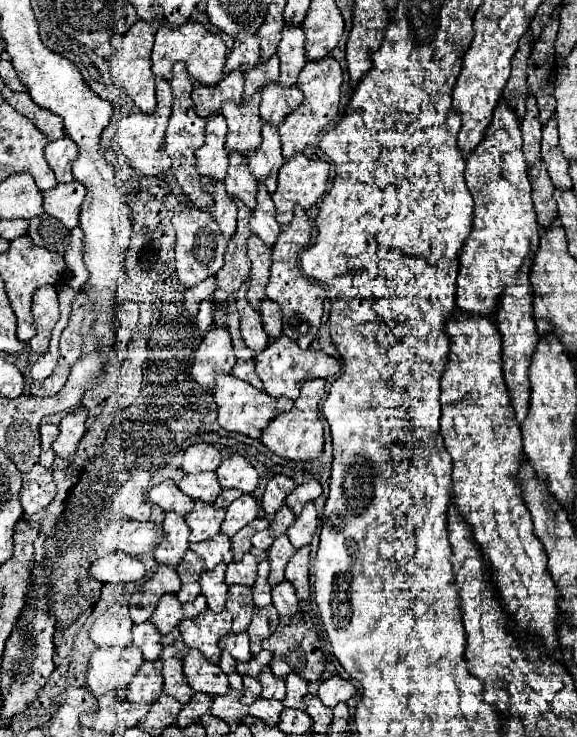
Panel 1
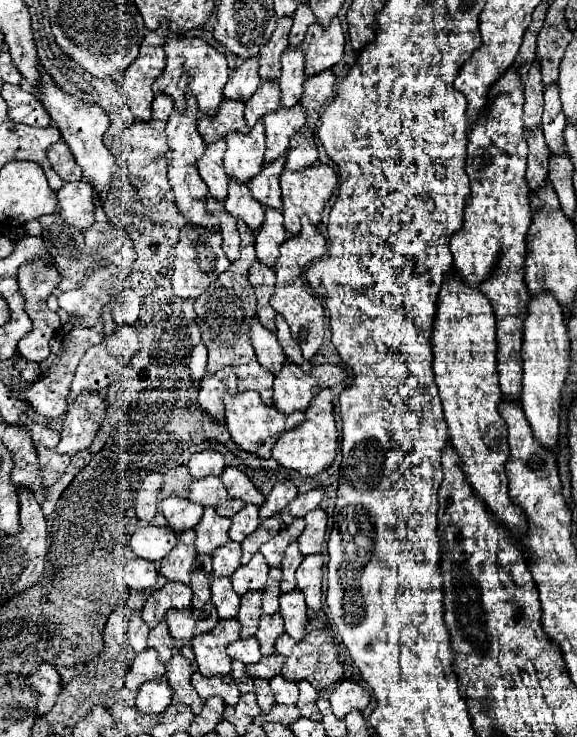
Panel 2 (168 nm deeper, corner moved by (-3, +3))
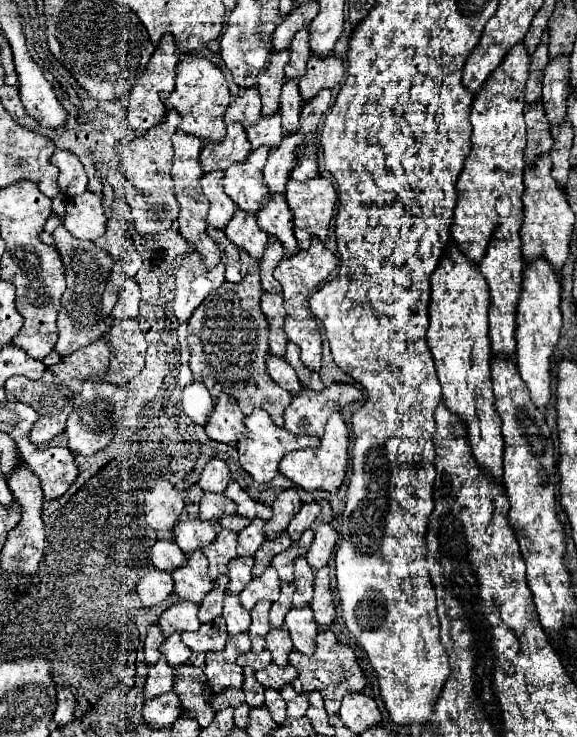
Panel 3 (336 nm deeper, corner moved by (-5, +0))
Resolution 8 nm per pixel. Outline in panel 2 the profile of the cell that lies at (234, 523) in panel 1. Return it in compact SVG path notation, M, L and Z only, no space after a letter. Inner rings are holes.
M246 505L232 517L232 527L228 531L232 541L242 541L246 535L250 535L260 523L258 517L258 507L256 505Z

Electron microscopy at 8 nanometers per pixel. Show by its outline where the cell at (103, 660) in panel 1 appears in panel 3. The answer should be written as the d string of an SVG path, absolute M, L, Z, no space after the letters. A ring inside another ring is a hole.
M162 656L158 660L158 664L150 666L150 670L148 670L148 678L146 678L146 686L144 686L144 696L146 696L146 700L158 698L158 696L170 692L172 686L174 686L174 668Z

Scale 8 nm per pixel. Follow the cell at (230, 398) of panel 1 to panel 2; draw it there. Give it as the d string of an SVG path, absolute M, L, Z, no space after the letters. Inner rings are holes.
M244 391L242 395L236 393L230 397L230 393L224 393L224 419L226 419L226 427L234 439L234 443L238 443L242 449L252 451L256 455L260 455L262 459L272 457L272 445L276 443L278 435L286 429L292 429L294 425L302 423L304 413L302 411L294 411L290 415L278 411L274 405L264 405L260 395L256 391Z

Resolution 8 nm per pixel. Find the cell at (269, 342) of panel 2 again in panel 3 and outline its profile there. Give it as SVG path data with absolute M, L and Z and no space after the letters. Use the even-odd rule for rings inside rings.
M268 354L266 366L268 366L268 374L272 376L272 380L274 380L278 386L282 386L284 390L288 390L290 394L296 394L296 392L302 390L300 380L298 380L294 368L292 368L284 358L274 358L272 354Z

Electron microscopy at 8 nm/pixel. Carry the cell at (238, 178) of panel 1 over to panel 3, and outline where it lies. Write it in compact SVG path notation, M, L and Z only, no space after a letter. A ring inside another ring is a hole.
M236 210L232 222L226 226L224 232L236 248L246 250L254 260L262 258L268 244L268 236L260 230L254 216L244 214L242 210Z

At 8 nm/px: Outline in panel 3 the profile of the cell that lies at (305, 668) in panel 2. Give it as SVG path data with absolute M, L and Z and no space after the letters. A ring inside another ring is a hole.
M330 630L318 632L316 652L312 656L306 656L306 654L300 654L298 650L292 650L290 652L290 664L300 672L300 676L292 684L294 690L298 694L308 694L308 692L318 690L326 702L326 710L330 716L338 714L340 702L348 692L362 692L366 688L366 676L364 676L362 668L358 666L354 650L350 646L338 642L334 632L330 632Z

